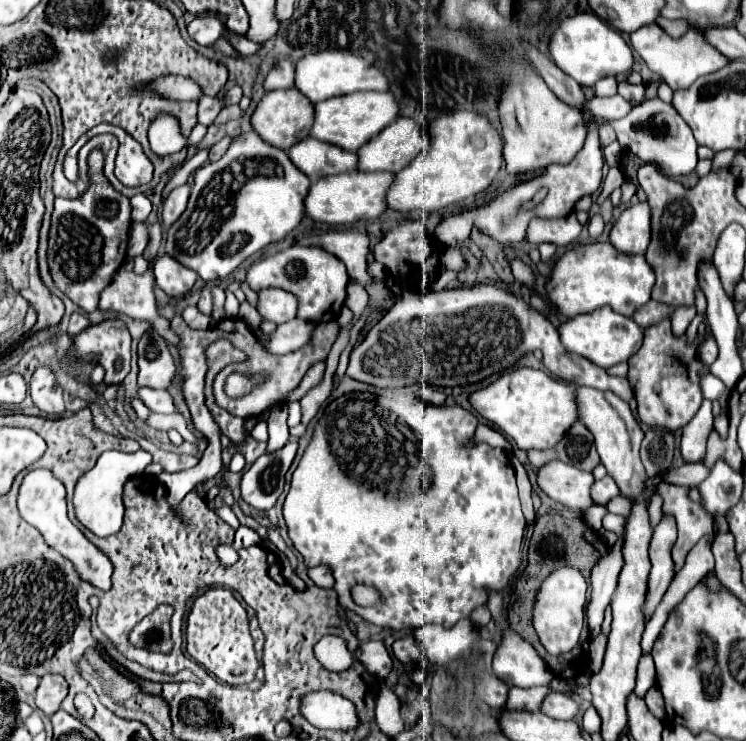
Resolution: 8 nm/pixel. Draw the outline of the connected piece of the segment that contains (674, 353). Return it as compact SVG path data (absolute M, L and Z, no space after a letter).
M663 320L663 322L659 322L655 326L649 326L645 330L643 346L629 360L631 370L627 374L627 380L633 386L633 392L635 392L635 398L637 398L637 404L639 404L639 408L637 408L639 410L639 420L643 424L663 426L667 430L679 430L695 416L695 412L699 410L699 406L703 402L703 396L701 396L701 390L699 390L699 366L703 366L703 362L701 362L699 352L697 352L697 346L699 346L701 340L703 340L703 334L697 336L695 344L687 344L685 336L675 338L671 334L671 322L669 320Z

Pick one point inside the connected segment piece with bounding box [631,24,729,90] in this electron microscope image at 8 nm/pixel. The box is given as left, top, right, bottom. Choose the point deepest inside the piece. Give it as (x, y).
(679, 61)

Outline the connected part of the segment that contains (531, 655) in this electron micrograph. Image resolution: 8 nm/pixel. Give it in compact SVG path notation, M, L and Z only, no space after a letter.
M487 590L491 592L489 600L487 600L487 606L493 614L493 620L499 622L499 626L503 628L503 642L501 646L497 648L495 652L495 658L493 658L493 674L503 680L507 686L517 686L517 688L533 688L533 686L541 686L541 684L549 684L549 680L553 678L553 672L547 668L547 664L539 658L539 654L535 652L535 648L525 642L517 632L513 632L507 622L501 618L501 594L493 592L493 590Z

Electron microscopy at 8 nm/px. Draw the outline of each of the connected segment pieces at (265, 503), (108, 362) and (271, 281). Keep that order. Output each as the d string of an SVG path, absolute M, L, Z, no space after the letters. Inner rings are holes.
M289 438L281 450L259 456L241 478L241 498L257 510L273 508L285 488L285 474L295 458L295 452L297 440Z
M103 320L99 324L91 324L87 326L81 334L71 338L73 344L71 348L65 350L65 360L69 364L83 364L83 362L97 362L105 368L105 384L113 386L113 384L121 384L123 378L129 374L129 348L131 348L131 336L127 326L121 320ZM117 358L123 358L123 370L115 372L113 362Z
M291 246L285 248L269 258L263 258L259 262L255 262L249 270L247 270L247 284L259 292L263 288L275 286L275 288L283 288L291 294L297 294L299 304L301 304L301 318L303 320L311 320L311 322L329 322L339 318L339 312L343 308L345 302L345 288L347 288L347 270L345 264L329 254L327 250L319 248L319 246Z

